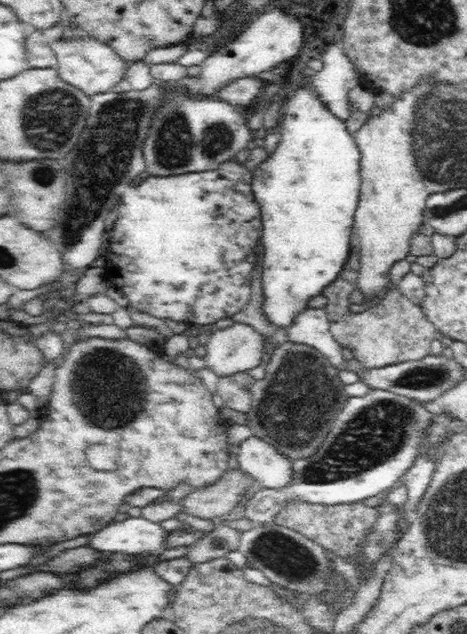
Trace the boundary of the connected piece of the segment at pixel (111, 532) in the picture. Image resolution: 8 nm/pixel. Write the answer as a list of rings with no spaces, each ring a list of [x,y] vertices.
[[[142,516],[123,521],[112,520],[104,524],[99,531],[91,533],[87,547],[107,555],[139,554],[143,551],[159,555],[163,549],[164,529]]]

